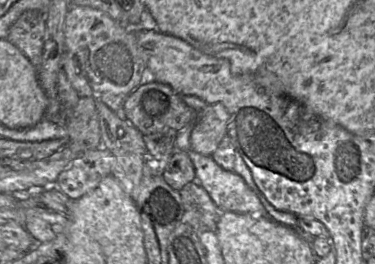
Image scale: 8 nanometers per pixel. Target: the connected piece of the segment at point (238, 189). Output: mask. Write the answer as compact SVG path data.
M180 95L182 100L196 112L196 116L186 126L177 131L176 149L188 153L193 162L195 177L193 182L198 182L209 194L212 201L220 212L240 212L248 213L257 217L270 217L269 213L261 203L255 192L247 185L244 179L234 171L226 171L220 167L212 156L205 156L195 152L191 148L190 137L193 127L201 111L207 107L207 103L194 95Z

